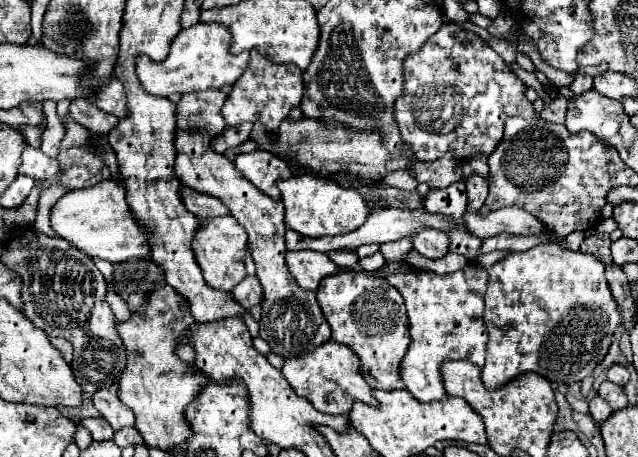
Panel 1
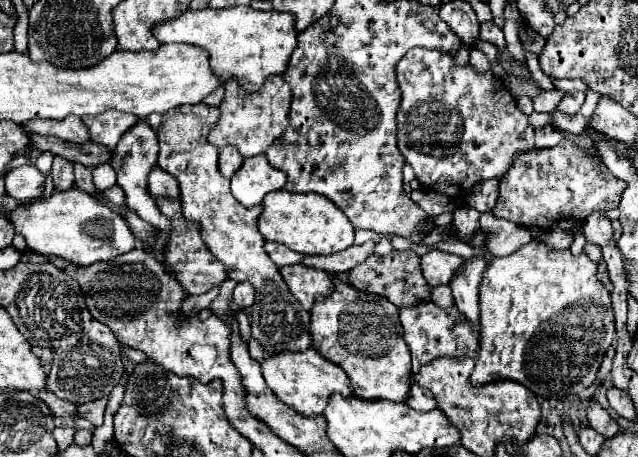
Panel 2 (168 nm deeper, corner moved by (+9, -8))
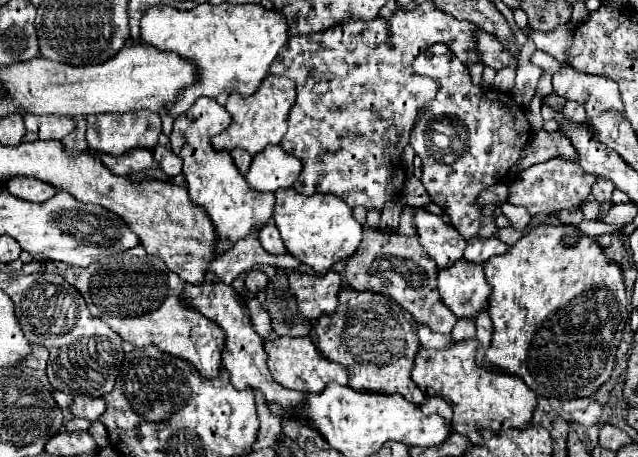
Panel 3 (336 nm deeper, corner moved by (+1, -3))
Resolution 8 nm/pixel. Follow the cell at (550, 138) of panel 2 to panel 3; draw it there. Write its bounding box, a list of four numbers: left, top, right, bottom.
[517,130,577,170]

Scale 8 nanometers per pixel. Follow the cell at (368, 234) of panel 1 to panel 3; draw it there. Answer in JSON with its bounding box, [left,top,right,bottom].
[259,222,287,254]

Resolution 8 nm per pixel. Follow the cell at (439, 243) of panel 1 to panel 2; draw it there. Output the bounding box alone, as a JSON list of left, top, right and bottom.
[421,251,465,287]

